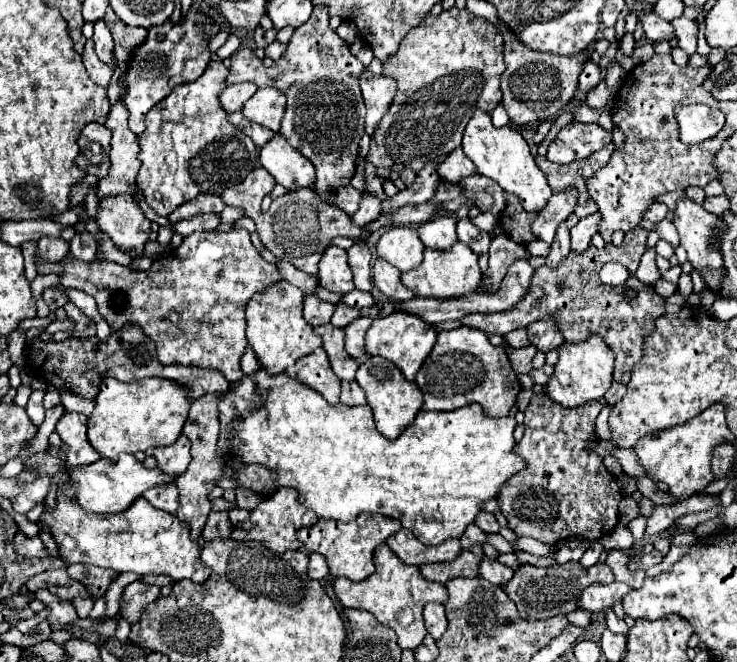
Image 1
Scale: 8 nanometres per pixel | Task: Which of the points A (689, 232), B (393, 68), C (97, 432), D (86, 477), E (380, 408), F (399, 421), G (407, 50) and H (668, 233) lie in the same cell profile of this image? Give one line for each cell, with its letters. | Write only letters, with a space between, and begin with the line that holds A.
A
B G
C
D
E F
H

